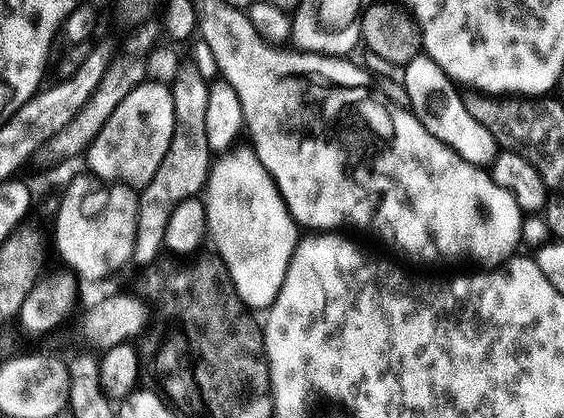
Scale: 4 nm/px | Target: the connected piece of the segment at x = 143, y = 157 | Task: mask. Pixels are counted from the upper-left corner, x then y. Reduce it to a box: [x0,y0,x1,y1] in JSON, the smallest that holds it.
[88,80,175,188]

